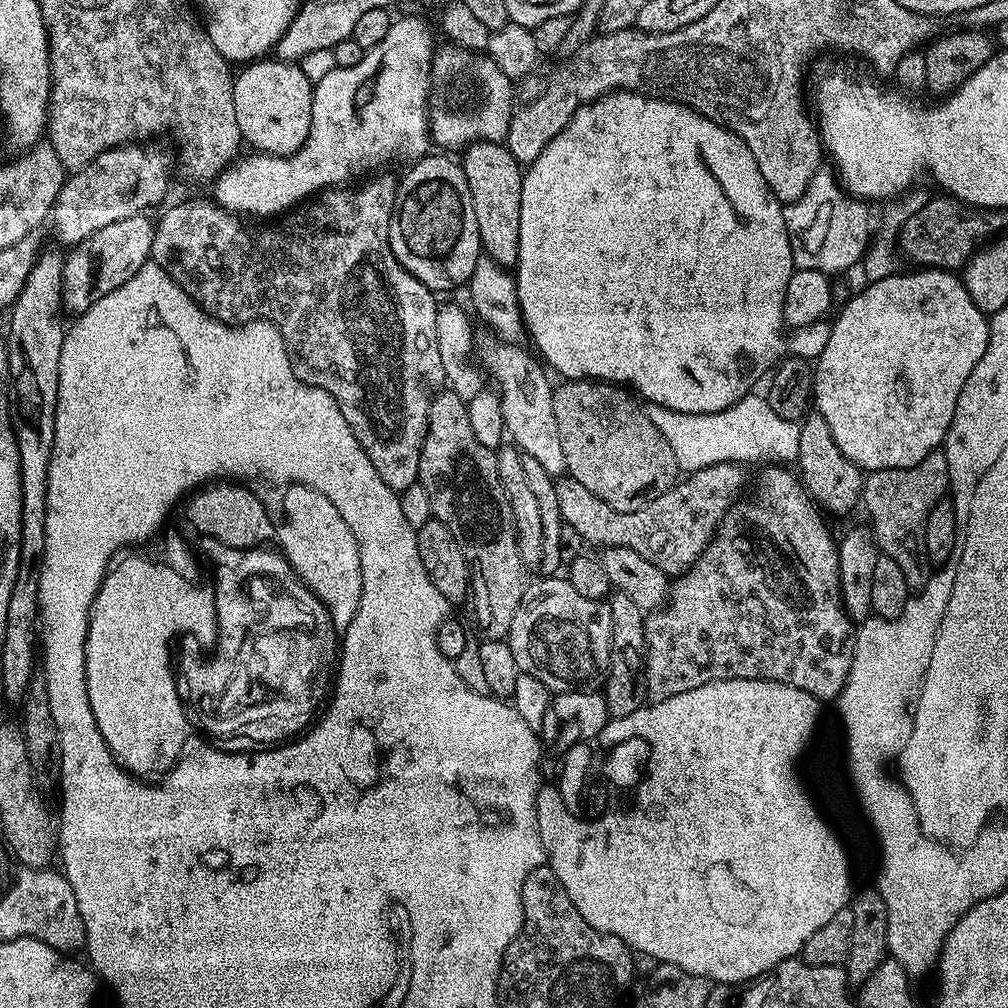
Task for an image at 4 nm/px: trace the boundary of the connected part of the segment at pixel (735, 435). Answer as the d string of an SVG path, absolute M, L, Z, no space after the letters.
M756 395L744 396L732 408L714 414L705 412L682 414L657 404L648 404L646 411L650 422L658 426L658 434L662 434L666 442L670 442L670 450L674 450L677 469L685 473L697 472L706 466L714 466L722 462L751 466L755 460L764 460L760 462L799 461L799 423L778 418L778 414L770 410L767 399L763 395Z

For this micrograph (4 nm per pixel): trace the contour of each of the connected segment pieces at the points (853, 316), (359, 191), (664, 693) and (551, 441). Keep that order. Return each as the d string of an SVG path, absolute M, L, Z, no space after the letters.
M924 268L887 276L881 280L865 283L864 289L857 296L848 300L848 305L835 313L836 321L831 321L830 338L826 342L826 350L814 361L812 374L812 399L815 411L826 418L826 426L830 426L830 434L834 434L834 442L838 442L838 450L850 458L865 473L878 470L894 470L918 466L922 458L926 458L943 445L946 434L950 430L950 422L954 418L954 406L958 406L958 394L962 394L962 386L966 386L966 378L970 378L970 370L978 366L978 358L986 352L990 330L989 317L981 308L974 304L974 298L966 290L963 279L955 271L943 268Z
M380 174L364 182L369 182L369 184L333 186L319 193L318 198L311 202L281 215L275 222L261 223L264 224L261 228L247 228L240 221L243 219L239 215L225 212L219 204L211 199L208 199L209 201L184 200L181 204L174 205L173 208L165 207L163 209L165 212L161 214L160 220L155 221L156 234L152 243L150 260L151 263L162 266L162 270L166 270L166 274L170 274L170 278L174 278L174 282L178 282L178 286L182 286L186 290L187 299L195 300L205 312L215 316L224 324L235 326L258 319L273 321L284 339L294 374L305 384L326 390L326 394L330 398L334 398L334 402L342 410L342 418L346 418L346 422L350 422L350 430L354 430L356 443L362 446L362 450L366 450L374 470L378 470L378 478L382 478L382 482L386 482L386 486L390 486L399 494L417 483L420 475L418 462L426 438L428 415L432 405L432 396L422 394L422 388L430 388L432 380L443 381L444 371L442 370L442 358L438 355L438 326L436 325L438 296L425 284L418 282L418 278L414 278L414 274L407 272L392 252L390 222L392 221L392 210L396 206L398 184L395 179L391 180L390 177L384 175L388 174Z
M764 466L760 477L756 480L756 489L748 501L737 503L732 511L725 516L708 549L692 563L687 572L675 577L671 585L670 603L653 611L647 617L644 626L644 657L643 683L646 685L646 696L649 701L674 698L674 694L686 694L698 686L706 686L706 682L715 680L773 680L779 684L789 684L821 702L835 701L846 686L846 678L850 674L852 655L856 649L854 622L846 614L844 603L840 597L840 571L838 570L837 541L832 540L828 528L820 518L817 505L810 499L799 475L788 466Z
M499 338L491 339L485 342L481 352L479 349L478 360L480 356L479 363L483 371L500 383L498 395L507 439L523 455L538 461L546 469L546 474L550 474L553 478L565 475L568 471L566 454L562 454L562 438L558 434L558 421L554 419L552 401L554 384L553 381L548 381L549 373L527 347L519 348L521 346L519 343L505 342Z

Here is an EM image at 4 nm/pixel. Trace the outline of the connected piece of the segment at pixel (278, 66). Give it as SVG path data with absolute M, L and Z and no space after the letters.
M261 58L249 63L241 72L235 73L232 81L232 97L234 98L234 114L238 117L238 130L243 143L249 149L266 156L293 156L306 142L310 134L310 118L312 117L313 81L308 81L301 65L287 60Z

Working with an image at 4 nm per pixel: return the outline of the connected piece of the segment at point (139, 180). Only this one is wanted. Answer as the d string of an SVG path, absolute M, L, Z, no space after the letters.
M129 142L120 145L119 148L108 148L98 158L94 158L85 168L73 171L67 177L58 194L58 198L52 207L50 225L52 232L65 246L81 244L86 238L90 238L102 226L110 226L110 222L122 222L122 218L134 218L147 213L147 208L155 204L165 203L164 195L168 192L168 183L172 180L172 164L174 168L174 156L171 151L164 148L148 148L144 142Z

